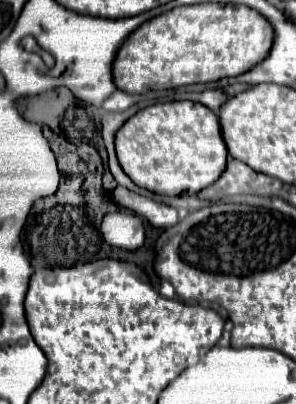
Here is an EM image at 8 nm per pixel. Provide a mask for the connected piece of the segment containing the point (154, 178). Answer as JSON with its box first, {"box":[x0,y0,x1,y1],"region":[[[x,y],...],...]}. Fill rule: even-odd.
{"box":[115,101,227,195],"region":[[[173,101],[141,109],[115,135],[119,165],[129,179],[161,195],[193,195],[221,177],[227,163],[227,147],[217,115],[201,103]]]}

